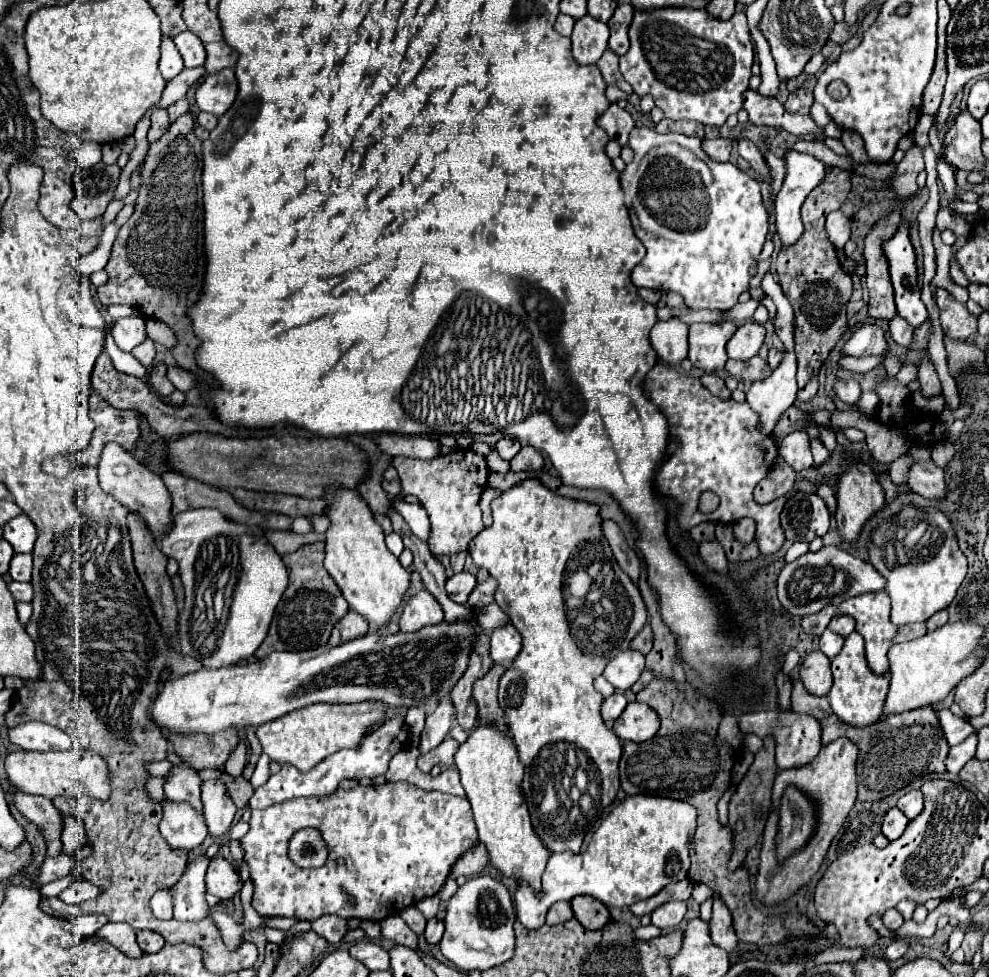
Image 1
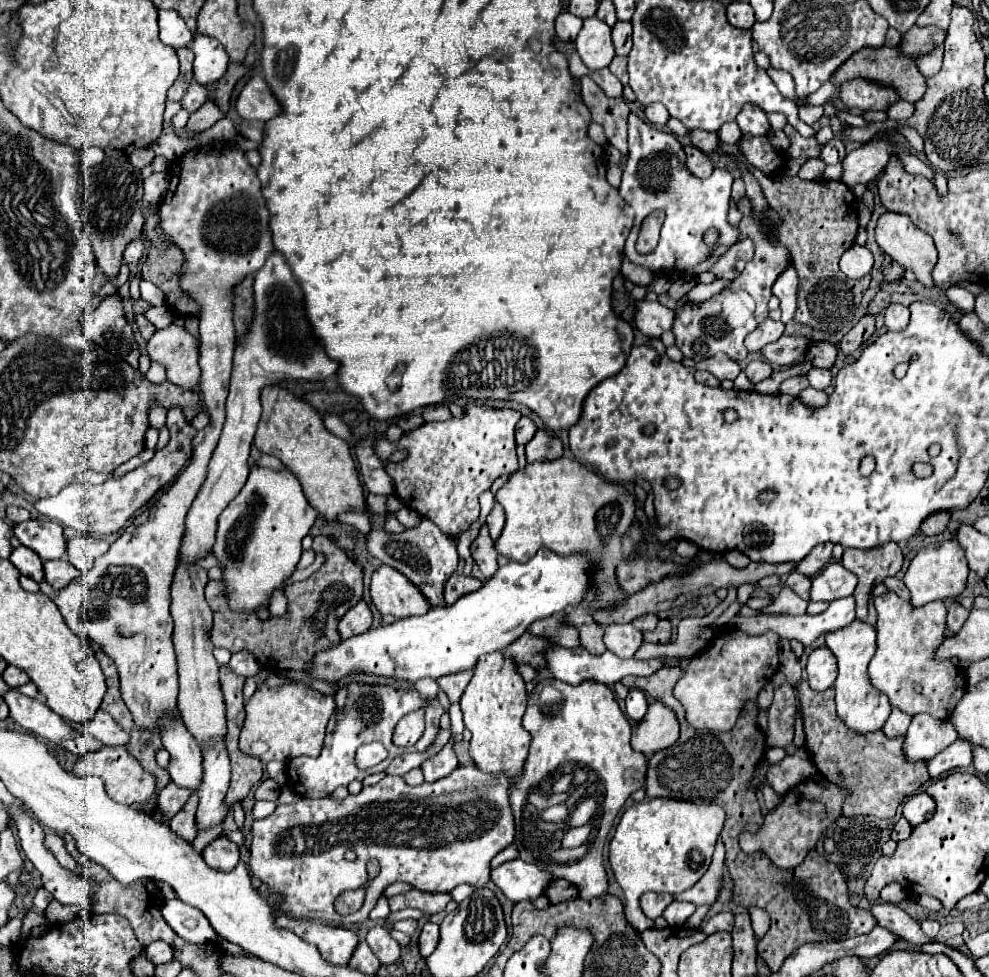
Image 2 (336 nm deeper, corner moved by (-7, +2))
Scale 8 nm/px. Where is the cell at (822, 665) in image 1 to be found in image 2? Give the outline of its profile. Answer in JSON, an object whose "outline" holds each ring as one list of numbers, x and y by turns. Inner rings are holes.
{"outline":[[823,646,815,648,807,660,807,682,813,690,827,690,837,678,837,660,833,652]]}

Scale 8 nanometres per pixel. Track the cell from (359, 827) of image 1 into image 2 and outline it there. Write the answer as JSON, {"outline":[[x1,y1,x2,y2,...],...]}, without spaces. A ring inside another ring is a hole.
{"outline":[[461,766,459,770,455,770,451,776,437,780,433,784,419,784,419,786,409,786,401,776,385,776,381,782,373,784,373,786,363,786,363,790,359,794,349,794,343,800,337,800,333,796,327,798,319,798,319,800,297,800,293,804,281,804,275,808,275,812,263,820,255,820,253,822,253,838,251,838,251,848,249,848,249,870,251,874,261,880,263,884,269,886,269,900,273,904,277,904,279,912,297,920,319,920,325,924,335,924,335,926,345,926,345,924,353,924,353,922,365,922,369,912,373,910,373,906,377,904,380,896,384,893,385,888,393,882,407,882,413,884,417,890,423,892,449,892,453,890,457,884,473,884,473,886,485,886,491,878,491,860,495,854,499,854,503,848,507,848,513,842,515,836,515,824,513,824,513,814,511,814,511,804,509,804,509,782,503,776,487,776,483,772,479,772,475,766],[369,860,377,860,381,870,375,878,369,878,367,874,367,862],[357,888,365,888,365,900,361,910,357,910,355,914,349,916,341,916,335,912,333,904,337,900,339,894,347,892,347,890,357,890]]}

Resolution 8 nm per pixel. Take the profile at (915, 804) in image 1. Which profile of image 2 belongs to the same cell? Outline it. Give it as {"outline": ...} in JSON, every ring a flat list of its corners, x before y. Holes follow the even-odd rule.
{"outline":[[919,792,907,800,903,806,903,816,909,820,911,826,917,826,931,818,935,812,935,800,927,792]]}

